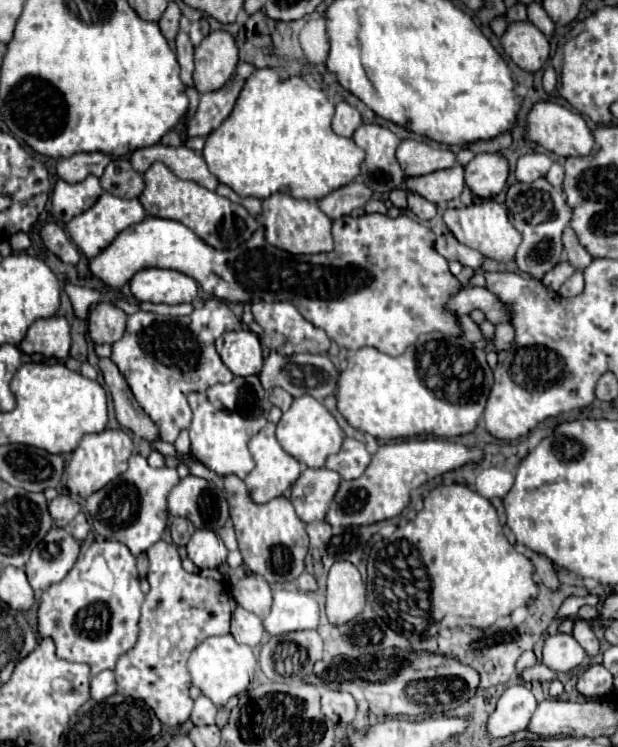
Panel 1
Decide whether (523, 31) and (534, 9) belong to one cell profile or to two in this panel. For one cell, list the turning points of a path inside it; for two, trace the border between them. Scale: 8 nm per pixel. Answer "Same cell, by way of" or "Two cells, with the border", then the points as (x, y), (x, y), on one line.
Two cells, with the border (527, 21), (532, 22), (532, 24), (534, 24), (536, 28), (539, 28), (547, 36), (547, 39), (549, 39)

